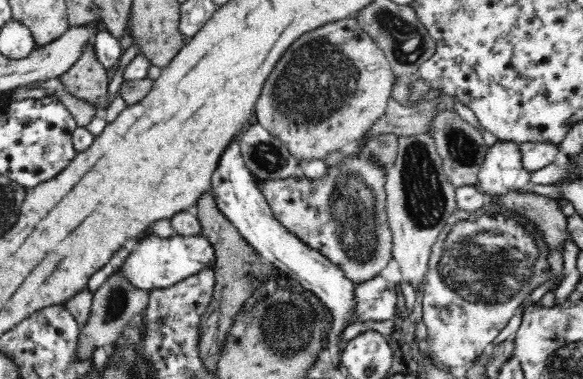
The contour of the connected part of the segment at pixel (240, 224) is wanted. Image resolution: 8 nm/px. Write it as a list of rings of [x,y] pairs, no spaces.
[[[237,139],[233,140],[222,153],[212,178],[212,192],[218,208],[265,261],[270,261],[274,267],[284,271],[295,281],[299,281],[303,288],[315,294],[329,309],[332,326],[327,335],[327,350],[331,359],[337,359],[343,332],[349,325],[358,321],[355,301],[356,284],[345,277],[337,264],[333,264],[317,250],[303,244],[295,234],[291,234],[283,227],[283,224],[275,219],[272,209],[258,185],[258,180],[251,174],[241,155],[239,142]]]

